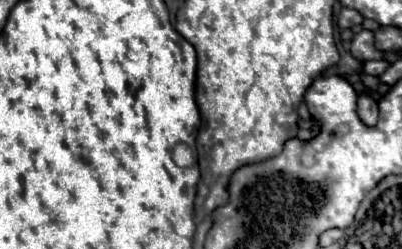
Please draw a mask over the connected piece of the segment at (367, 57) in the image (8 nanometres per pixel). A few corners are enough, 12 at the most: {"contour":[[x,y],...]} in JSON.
{"contour":[[363,29],[351,41],[351,55],[359,61],[381,59],[373,33]]}

